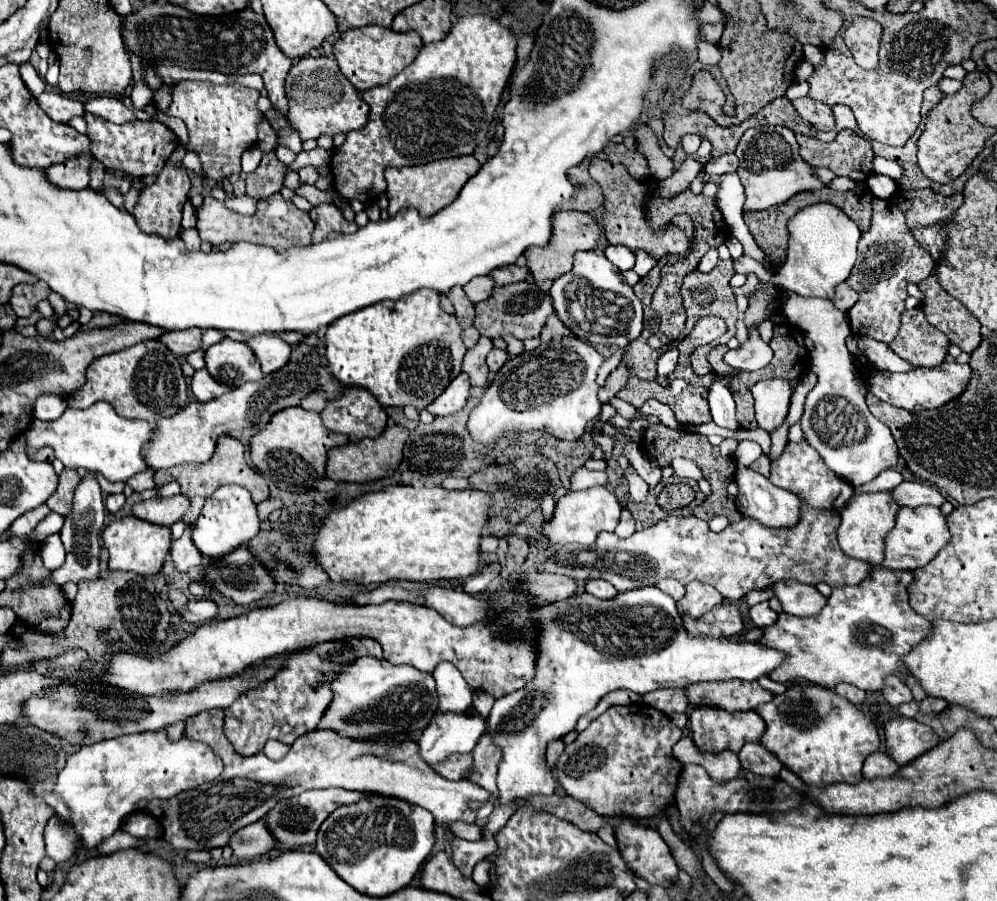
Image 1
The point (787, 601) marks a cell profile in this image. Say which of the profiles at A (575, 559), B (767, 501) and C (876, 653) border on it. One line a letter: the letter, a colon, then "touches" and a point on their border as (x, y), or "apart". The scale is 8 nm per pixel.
A: touches (793, 579)
B: apart
C: touches (805, 616)

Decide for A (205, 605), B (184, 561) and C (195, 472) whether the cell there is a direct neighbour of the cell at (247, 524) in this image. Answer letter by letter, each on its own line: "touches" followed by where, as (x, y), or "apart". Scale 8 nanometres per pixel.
A: apart
B: touches (194, 543)
C: touches (219, 488)

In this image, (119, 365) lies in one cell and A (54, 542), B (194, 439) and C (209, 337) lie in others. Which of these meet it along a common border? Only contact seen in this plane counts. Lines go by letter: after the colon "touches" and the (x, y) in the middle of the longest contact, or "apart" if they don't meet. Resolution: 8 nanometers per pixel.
A: apart
B: touches (174, 413)
C: apart

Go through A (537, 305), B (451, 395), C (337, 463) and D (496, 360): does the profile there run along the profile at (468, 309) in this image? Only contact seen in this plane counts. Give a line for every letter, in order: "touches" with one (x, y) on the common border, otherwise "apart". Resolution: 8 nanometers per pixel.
A: touches (474, 314)
B: apart
C: apart
D: apart

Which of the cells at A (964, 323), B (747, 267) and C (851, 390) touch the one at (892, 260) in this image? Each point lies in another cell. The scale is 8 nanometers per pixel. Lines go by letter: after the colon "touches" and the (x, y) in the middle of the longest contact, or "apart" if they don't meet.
A: touches (926, 277)
B: touches (856, 257)
C: touches (849, 324)

